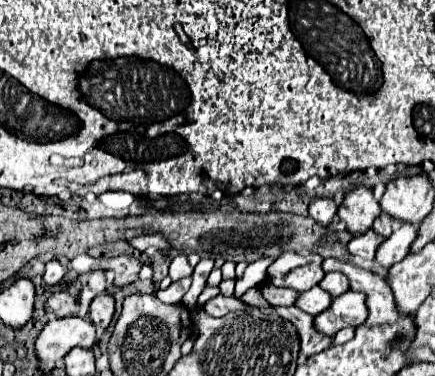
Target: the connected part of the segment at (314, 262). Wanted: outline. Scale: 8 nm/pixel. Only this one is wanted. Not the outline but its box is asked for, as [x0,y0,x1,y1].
[268,255,324,293]

